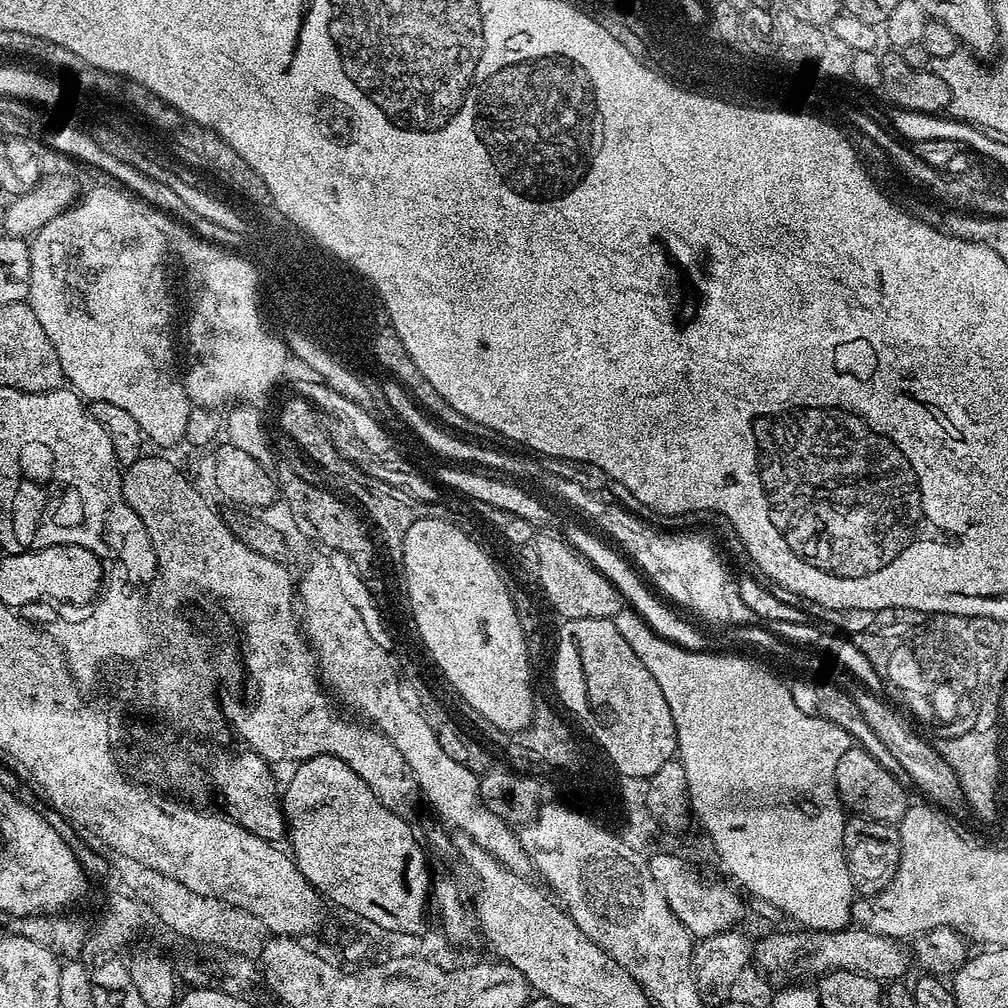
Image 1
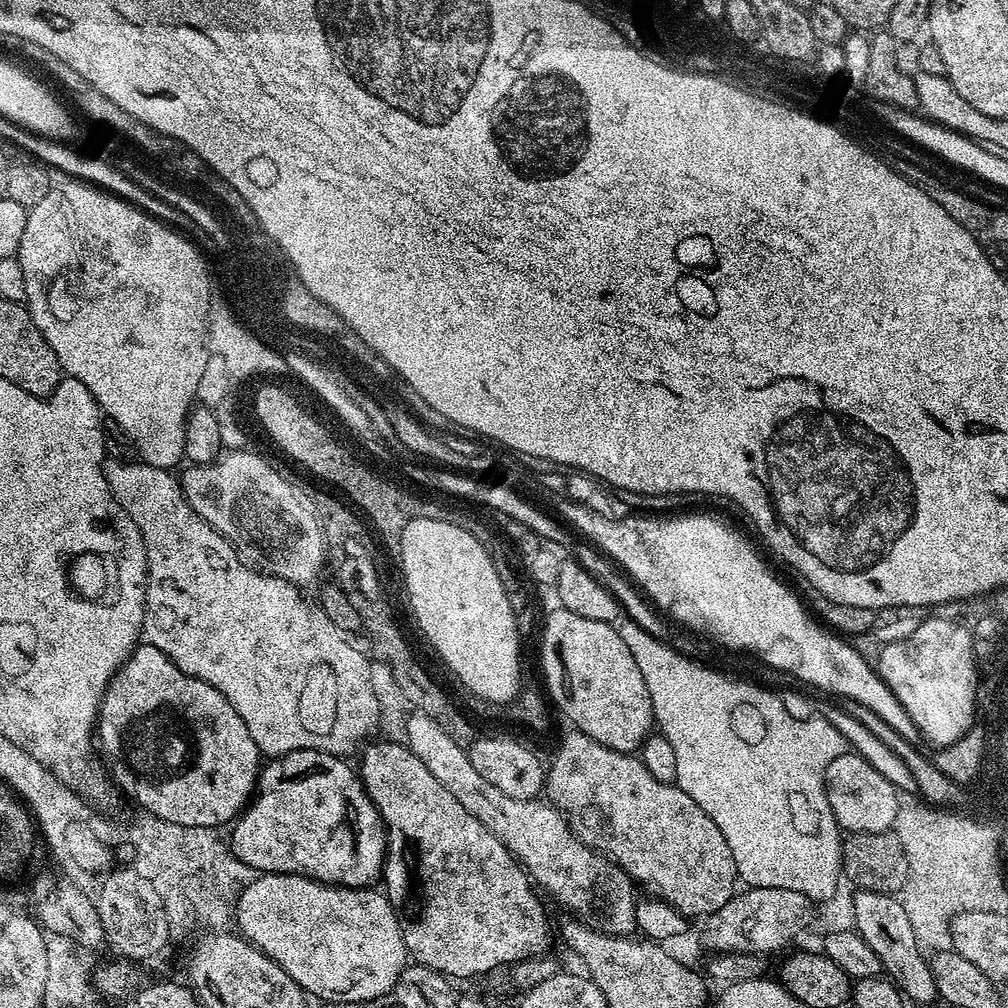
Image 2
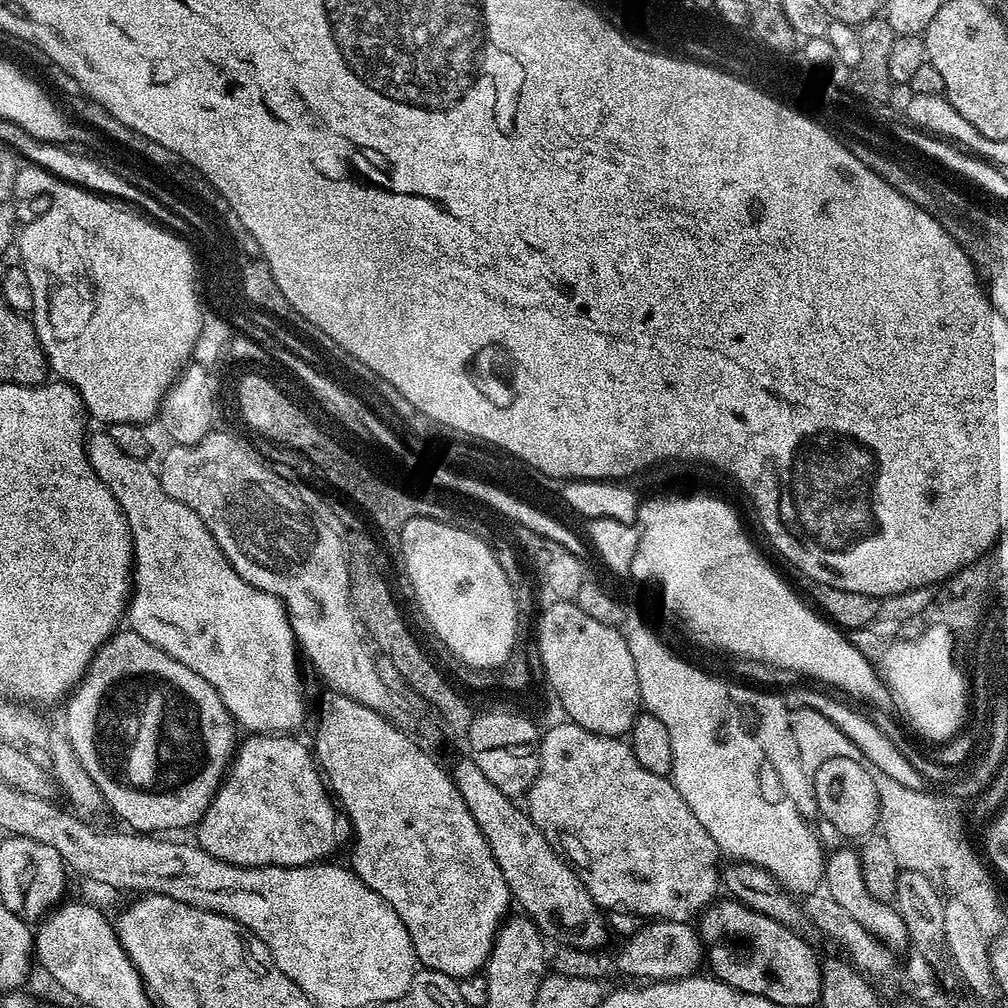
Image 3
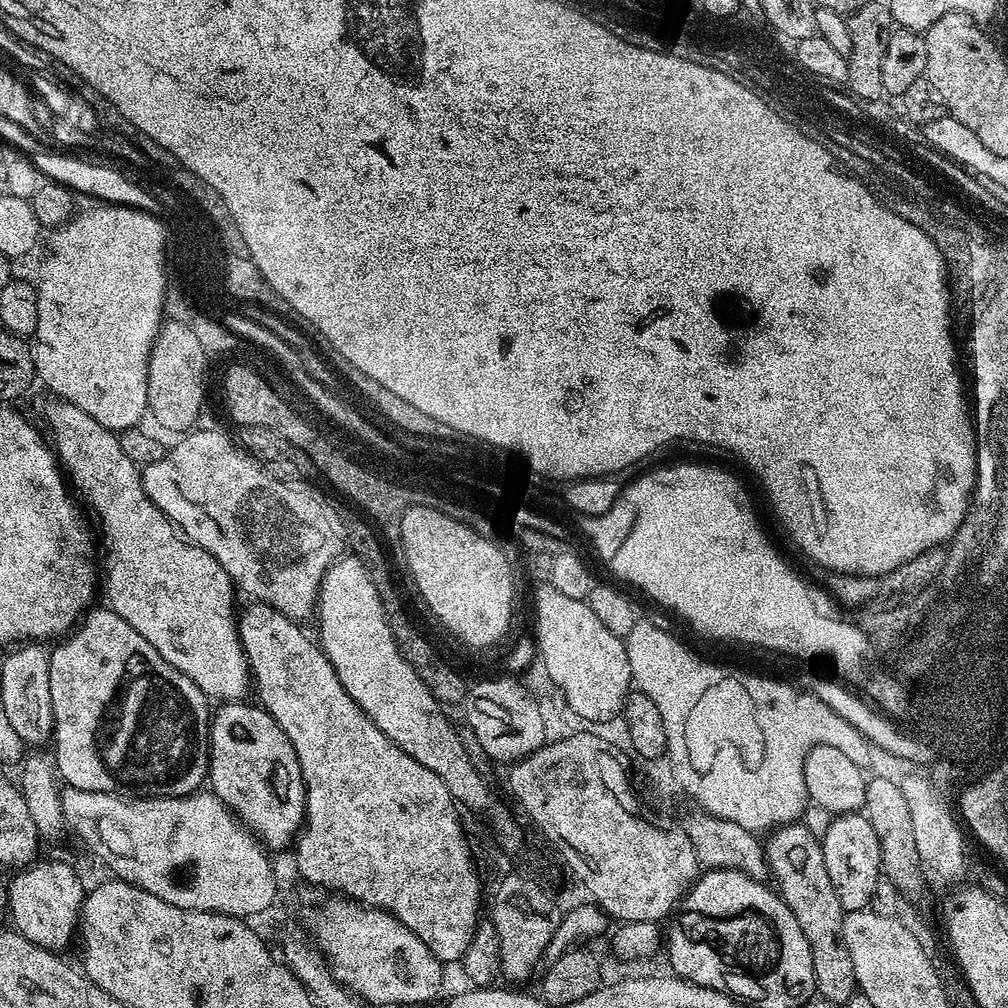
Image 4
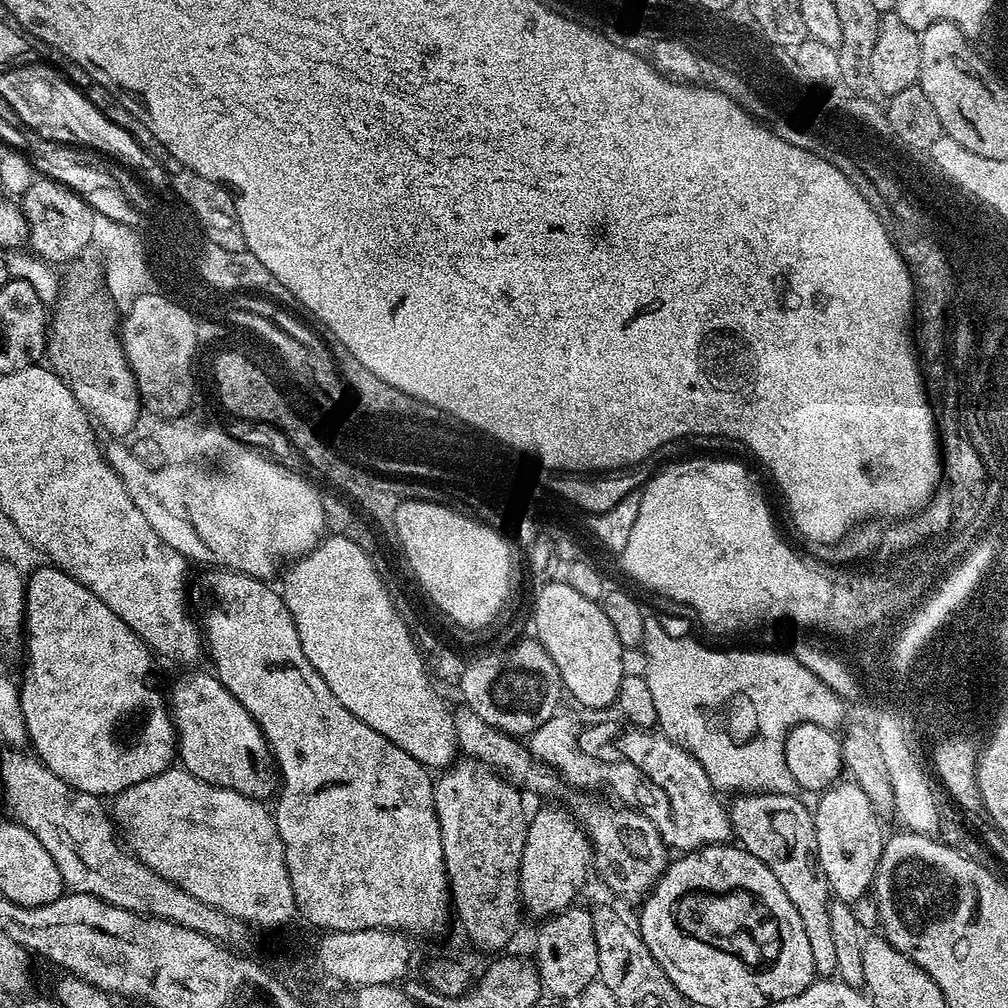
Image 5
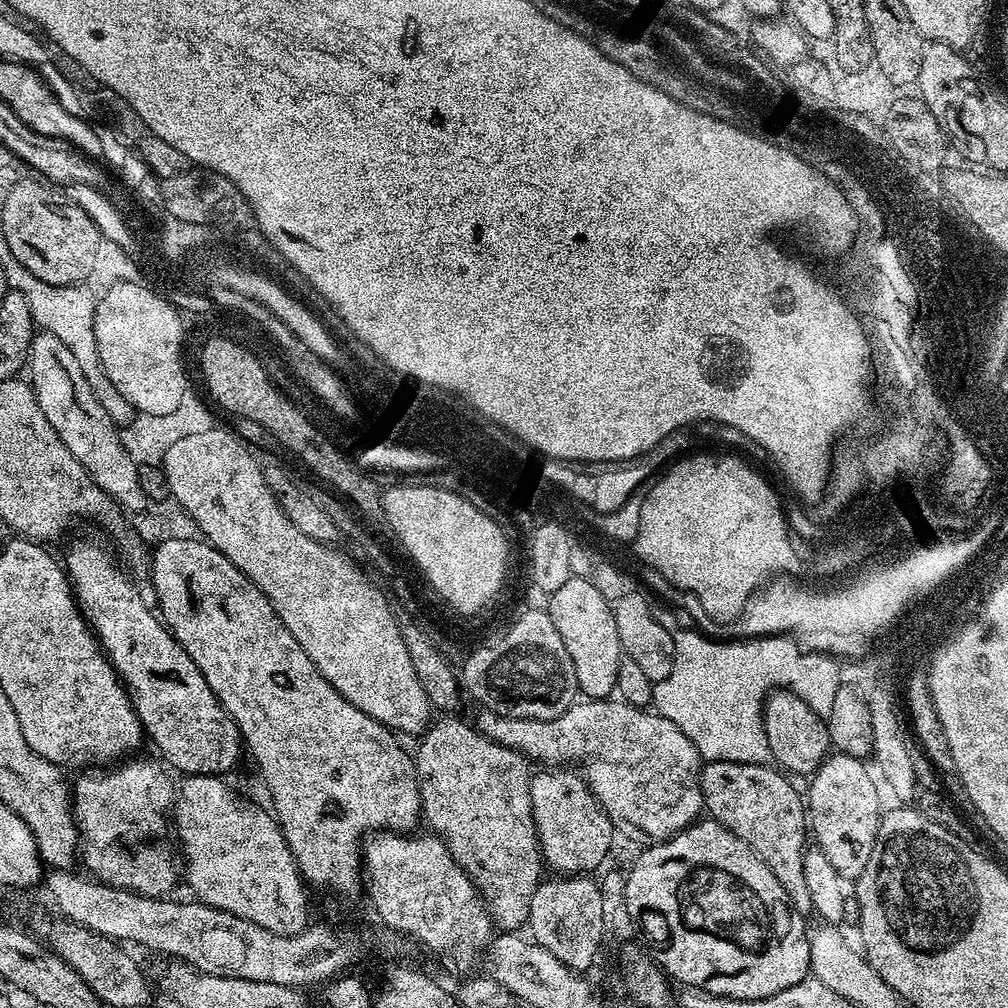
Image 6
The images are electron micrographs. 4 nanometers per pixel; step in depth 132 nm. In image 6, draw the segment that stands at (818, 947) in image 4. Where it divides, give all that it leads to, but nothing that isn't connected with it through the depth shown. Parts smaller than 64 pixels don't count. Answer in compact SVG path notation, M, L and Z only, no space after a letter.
M710 760L701 767L699 788L707 815L731 830L739 840L745 840L768 863L784 887L784 895L797 909L808 908L811 896L803 873L806 804L787 779L791 780L783 771L768 764Z

